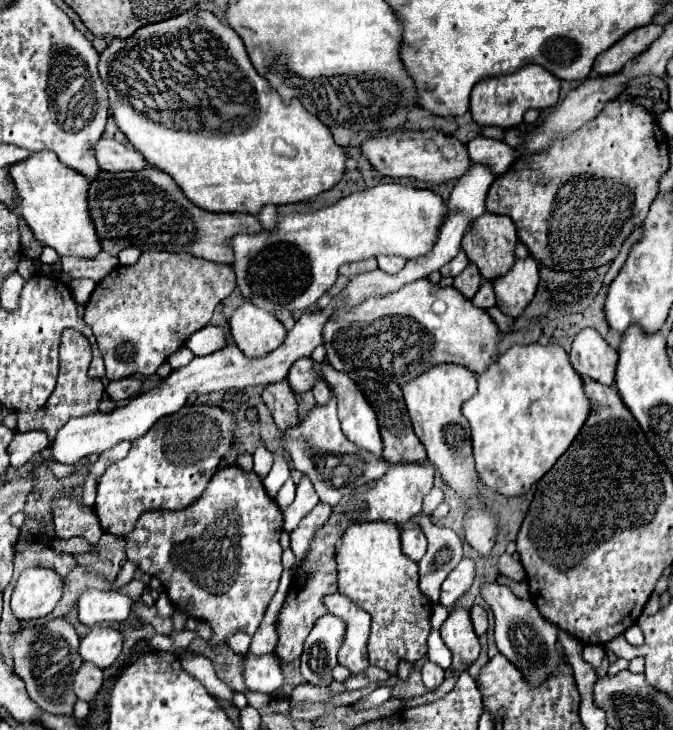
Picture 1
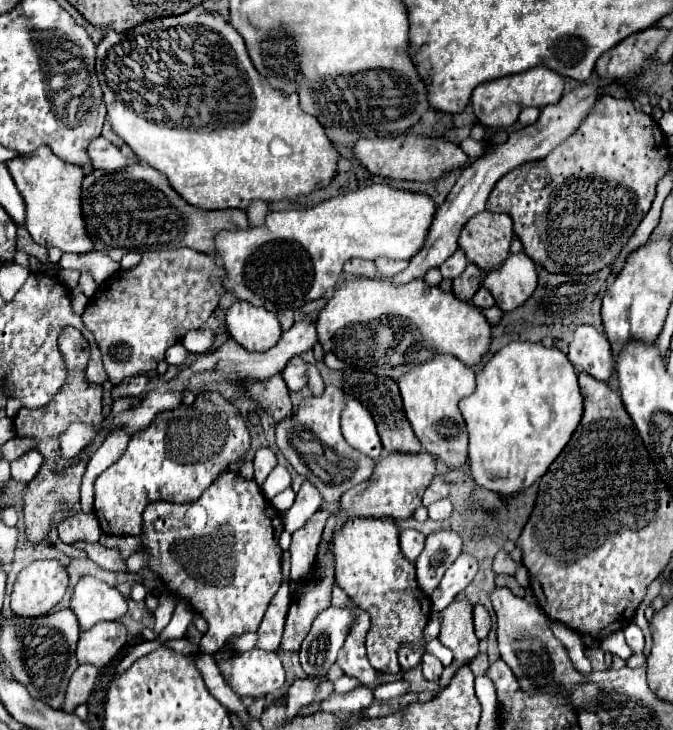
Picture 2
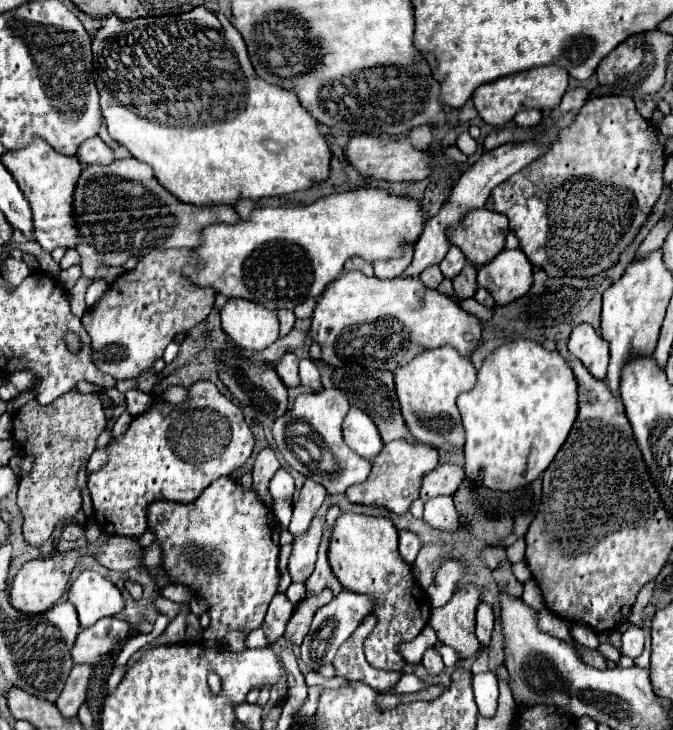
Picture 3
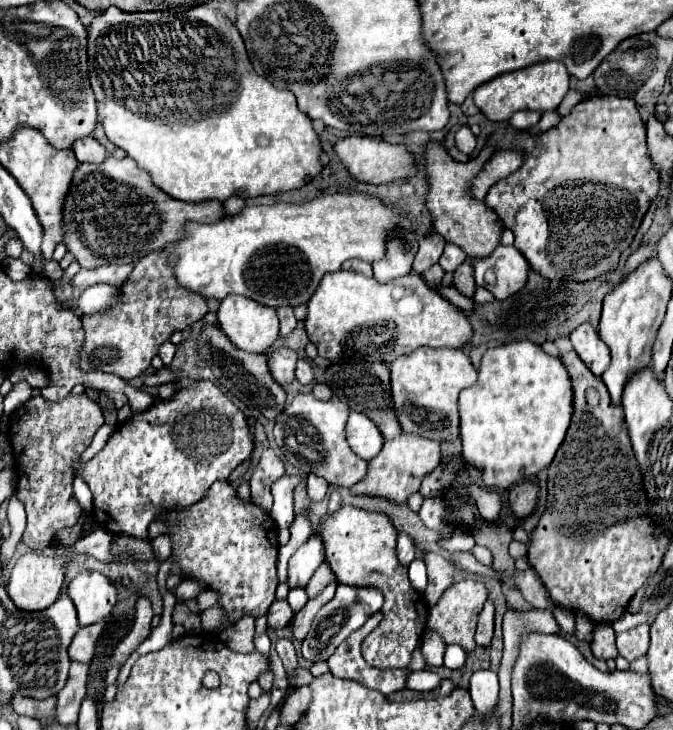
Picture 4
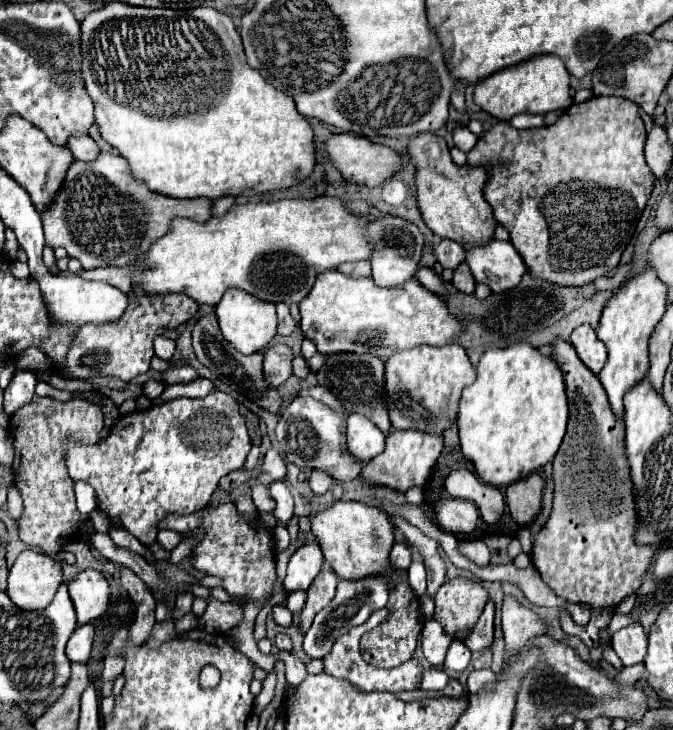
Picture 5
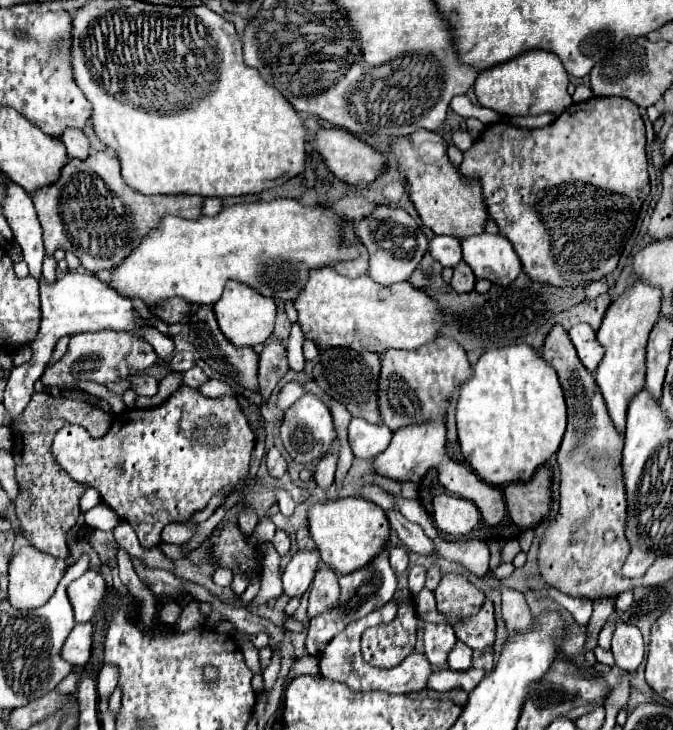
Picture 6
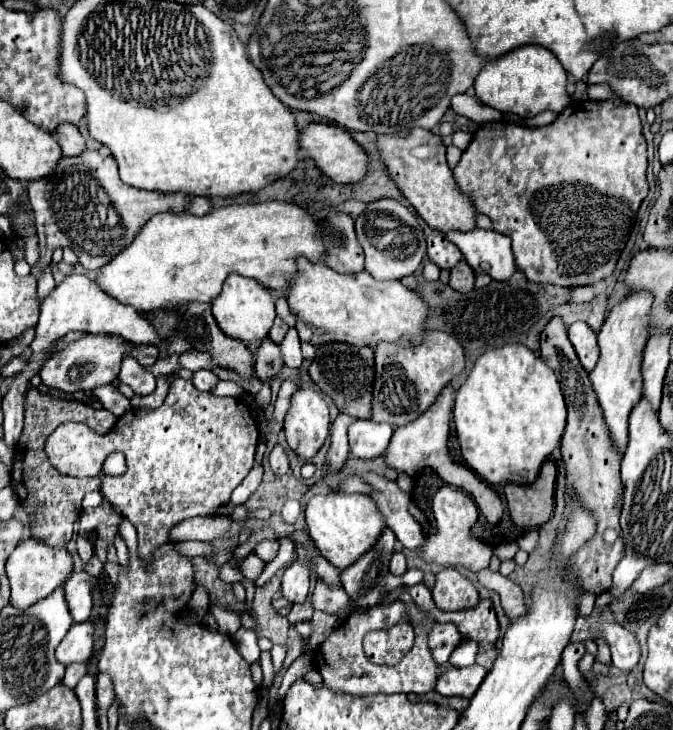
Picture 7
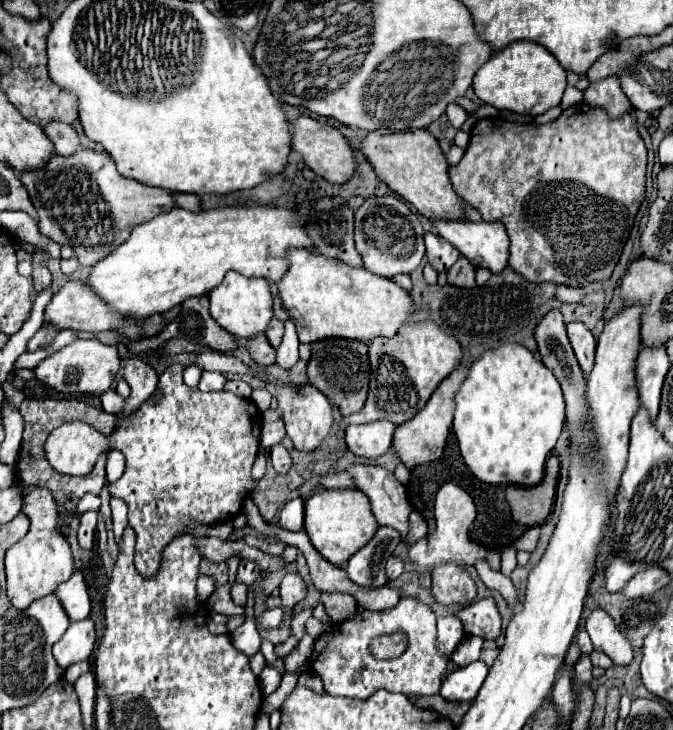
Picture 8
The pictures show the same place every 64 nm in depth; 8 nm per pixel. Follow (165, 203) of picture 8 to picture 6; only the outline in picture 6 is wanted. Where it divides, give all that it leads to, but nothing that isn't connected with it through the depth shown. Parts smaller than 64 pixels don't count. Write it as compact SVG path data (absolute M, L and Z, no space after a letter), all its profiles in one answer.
M92 152L86 160L68 160L56 182L32 192L46 254L50 256L50 252L58 248L84 248L84 268L92 274L124 260L160 216L176 214L182 218L198 218L202 200L202 196L190 194L146 196L128 188L120 176L120 162L112 152Z

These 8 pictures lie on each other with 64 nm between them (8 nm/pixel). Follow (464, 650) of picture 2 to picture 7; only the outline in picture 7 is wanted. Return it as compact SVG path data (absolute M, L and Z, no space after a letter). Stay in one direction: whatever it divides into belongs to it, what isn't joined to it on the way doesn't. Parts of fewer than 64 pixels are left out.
M444 568L436 574L432 594L440 610L464 610L476 606L480 600L474 584L454 568Z

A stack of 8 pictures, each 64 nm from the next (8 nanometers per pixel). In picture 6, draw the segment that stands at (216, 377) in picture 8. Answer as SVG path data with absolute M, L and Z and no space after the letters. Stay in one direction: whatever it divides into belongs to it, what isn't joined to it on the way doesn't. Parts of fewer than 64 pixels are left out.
M194 366L194 368L190 368L188 372L184 372L182 374L184 376L184 380L182 382L186 382L186 384L190 384L192 388L200 388L202 384L206 384L210 378L206 376L206 372L200 368L200 366Z

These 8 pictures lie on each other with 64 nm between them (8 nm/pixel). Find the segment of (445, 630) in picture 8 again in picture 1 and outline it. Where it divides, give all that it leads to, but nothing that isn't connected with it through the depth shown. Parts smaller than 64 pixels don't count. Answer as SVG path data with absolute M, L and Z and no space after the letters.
M426 660L424 666L422 666L422 680L424 680L424 684L426 684L430 690L434 690L434 688L438 688L438 686L442 684L442 680L444 680L444 670L442 670L436 662Z

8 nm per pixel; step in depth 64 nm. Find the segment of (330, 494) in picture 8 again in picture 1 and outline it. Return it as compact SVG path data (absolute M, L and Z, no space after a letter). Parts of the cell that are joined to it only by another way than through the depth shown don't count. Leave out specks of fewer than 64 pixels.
M360 522L350 524L342 538L336 544L336 562L338 562L338 590L356 602L362 610L372 616L372 628L368 638L368 656L370 664L378 666L390 674L396 674L398 662L406 658L416 662L426 654L426 638L430 634L430 614L432 602L418 588L418 566L414 560L408 560L400 548L400 530L394 522Z

